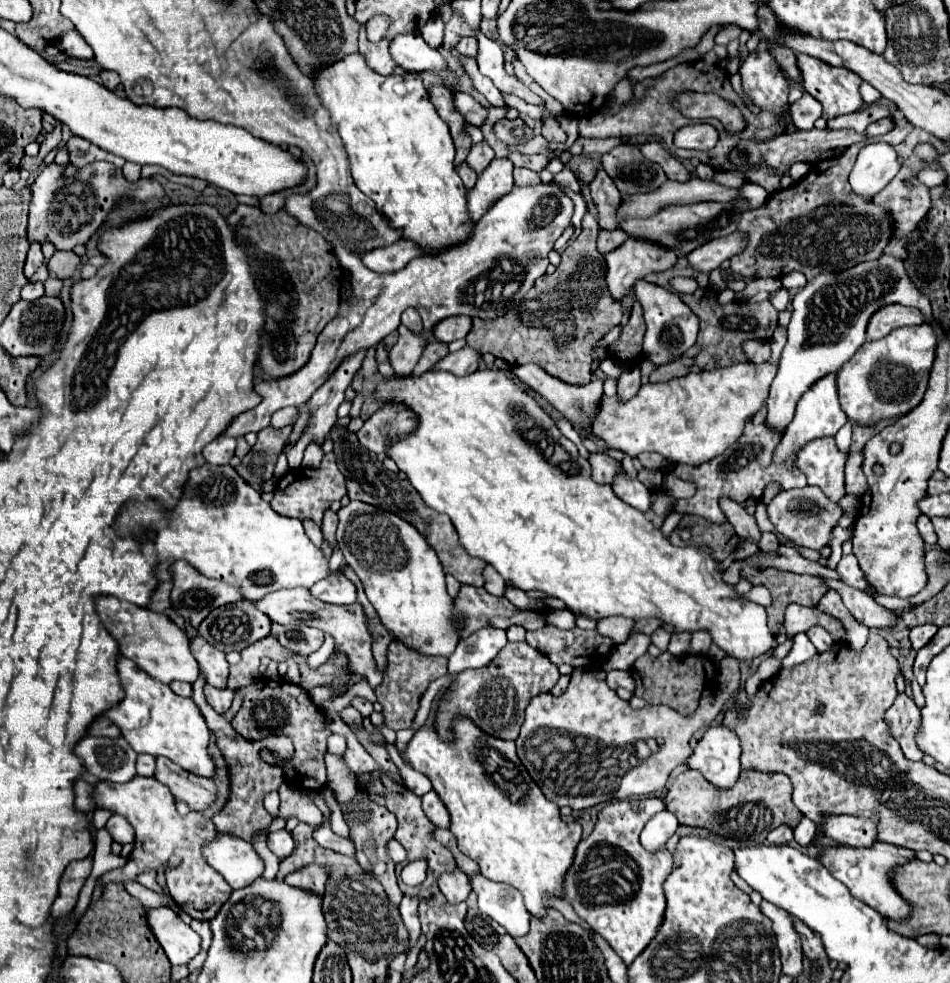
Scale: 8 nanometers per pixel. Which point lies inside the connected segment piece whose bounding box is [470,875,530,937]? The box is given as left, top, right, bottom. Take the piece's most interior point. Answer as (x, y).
(503, 903)

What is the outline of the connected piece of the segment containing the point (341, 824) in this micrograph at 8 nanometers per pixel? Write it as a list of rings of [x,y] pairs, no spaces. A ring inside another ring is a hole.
[[[324,787],[320,793],[324,793],[324,797],[326,797],[326,801],[328,801],[330,809],[332,809],[332,817],[330,817],[330,823],[328,823],[328,825],[332,827],[332,831],[334,831],[336,835],[348,839],[348,825],[346,825],[346,821],[344,821],[344,817],[342,817],[342,811],[340,811],[338,801],[334,799],[332,791],[330,791],[328,787]]]

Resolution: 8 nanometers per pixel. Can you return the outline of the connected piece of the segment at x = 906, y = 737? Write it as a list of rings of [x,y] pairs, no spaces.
[[[898,693],[894,705],[886,711],[886,719],[890,723],[890,731],[902,747],[902,753],[910,761],[922,761],[924,753],[916,745],[916,733],[920,725],[920,709],[906,693]]]

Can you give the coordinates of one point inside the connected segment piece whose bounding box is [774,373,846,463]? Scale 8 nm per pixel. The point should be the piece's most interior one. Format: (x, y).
(818, 415)

